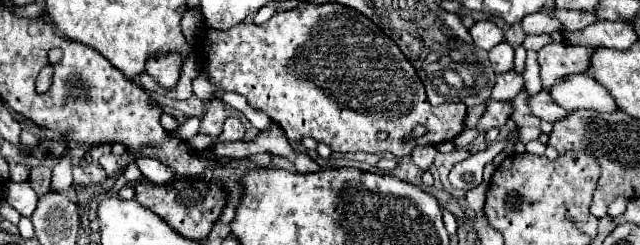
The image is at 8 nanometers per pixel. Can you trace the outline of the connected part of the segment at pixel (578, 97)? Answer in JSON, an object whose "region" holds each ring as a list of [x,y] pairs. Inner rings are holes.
{"region":[[[570,75],[560,79],[552,89],[550,89],[552,99],[568,109],[594,109],[598,113],[614,113],[618,111],[614,97],[608,93],[606,87],[602,87],[594,77],[590,75]]]}

